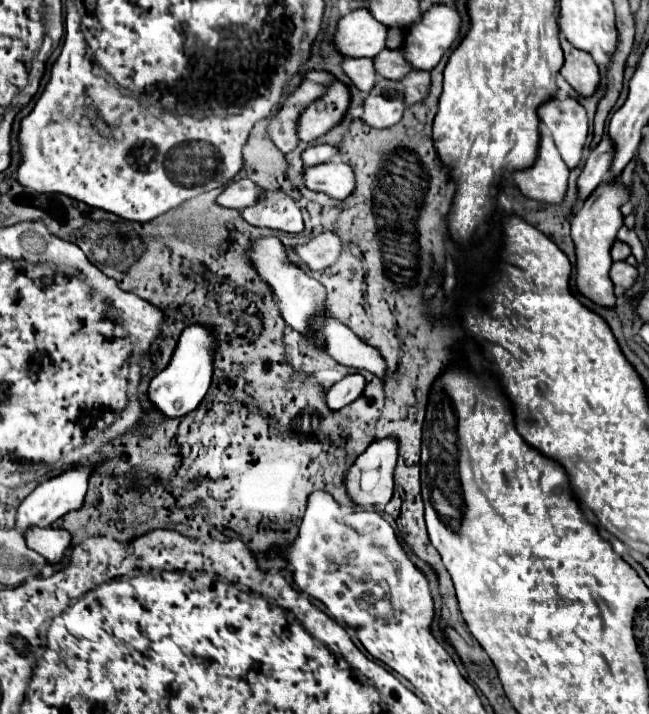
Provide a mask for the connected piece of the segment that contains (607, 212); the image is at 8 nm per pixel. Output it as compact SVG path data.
M621 176L609 178L591 192L591 196L583 202L583 206L573 214L571 220L571 238L577 248L577 290L603 306L615 304L613 282L609 278L609 270L613 264L611 246L617 240L619 228L623 226L621 206L629 202L631 196L633 196L633 188L625 186Z

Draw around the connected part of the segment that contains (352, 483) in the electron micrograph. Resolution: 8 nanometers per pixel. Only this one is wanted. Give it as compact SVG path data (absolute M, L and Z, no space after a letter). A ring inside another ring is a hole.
M385 436L381 440L373 440L371 446L355 460L351 470L347 472L347 492L359 506L385 506L393 496L393 472L399 458L399 440L395 436Z

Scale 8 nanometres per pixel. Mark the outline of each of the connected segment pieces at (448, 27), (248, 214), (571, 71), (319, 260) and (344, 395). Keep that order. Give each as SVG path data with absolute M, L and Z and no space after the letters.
M433 4L421 22L403 30L405 58L413 68L431 70L461 34L461 14L453 6Z
M267 192L263 202L243 210L243 218L253 226L275 228L289 234L305 230L299 206L283 192Z
M561 40L561 46L565 52L565 64L561 68L561 76L573 86L573 90L579 96L583 96L583 98L593 96L601 82L597 64L593 62L593 58L587 52L577 50L567 40Z
M323 232L303 246L297 246L297 260L309 264L313 270L331 266L343 252L343 240L337 232Z
M347 374L343 380L333 384L327 392L327 404L333 410L339 410L353 400L357 400L363 394L363 388L367 386L365 378L361 374Z

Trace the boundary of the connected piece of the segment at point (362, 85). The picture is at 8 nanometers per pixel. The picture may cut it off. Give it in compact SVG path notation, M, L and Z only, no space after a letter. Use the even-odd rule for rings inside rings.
M345 58L343 70L363 92L369 92L377 82L377 72L371 58Z

